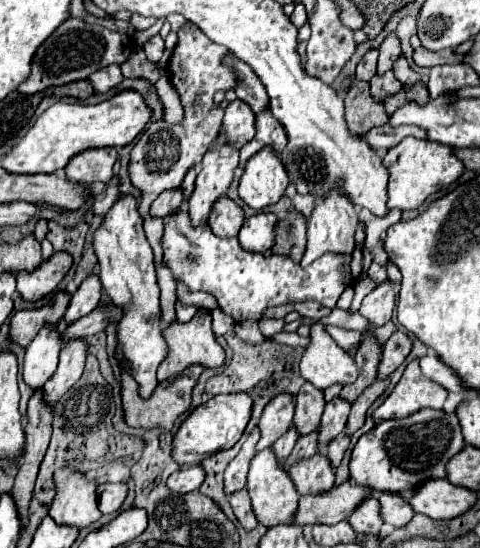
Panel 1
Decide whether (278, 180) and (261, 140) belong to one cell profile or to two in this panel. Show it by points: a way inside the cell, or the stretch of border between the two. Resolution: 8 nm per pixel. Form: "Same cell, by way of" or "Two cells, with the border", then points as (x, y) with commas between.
Two cells, with the border (241, 172), (246, 168), (248, 161), (254, 155), (256, 155), (256, 153), (259, 153), (262, 149), (273, 149), (274, 153), (278, 155)

